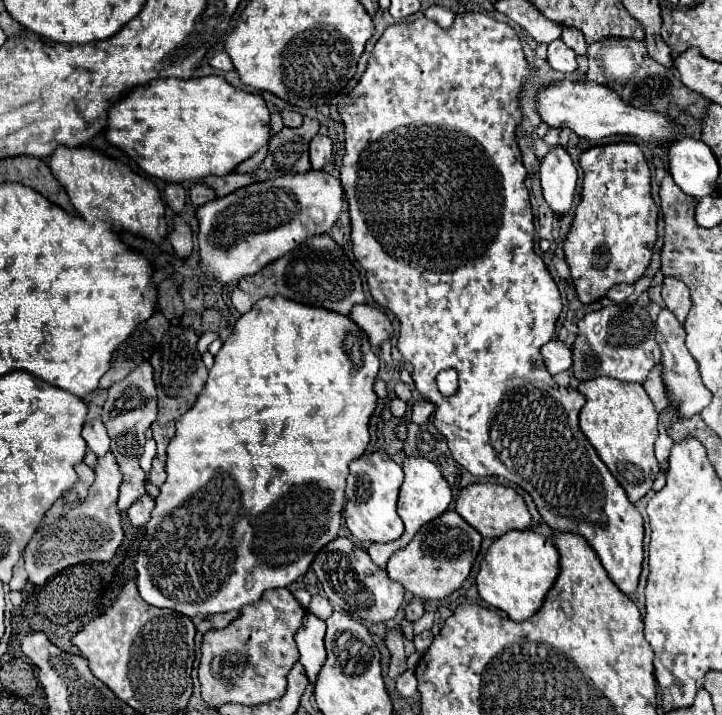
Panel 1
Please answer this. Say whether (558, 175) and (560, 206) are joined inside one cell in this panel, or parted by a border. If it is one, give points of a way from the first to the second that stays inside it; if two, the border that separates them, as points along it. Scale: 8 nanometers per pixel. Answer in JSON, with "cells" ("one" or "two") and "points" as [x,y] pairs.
{"cells":"one","points":[[557,201]]}

